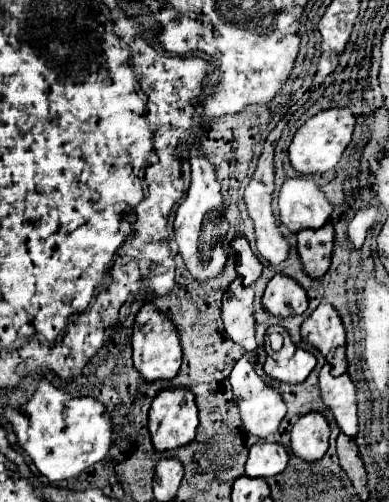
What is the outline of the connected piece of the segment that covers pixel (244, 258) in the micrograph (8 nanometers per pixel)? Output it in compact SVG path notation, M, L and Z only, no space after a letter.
M241 237L241 239L231 241L231 243L229 243L229 249L237 255L235 269L237 269L237 273L241 275L243 283L245 283L245 285L253 285L253 283L259 279L263 265L261 265L261 261L253 255L253 251L249 249L247 239Z

